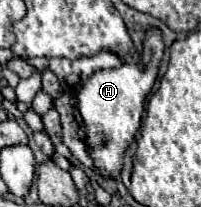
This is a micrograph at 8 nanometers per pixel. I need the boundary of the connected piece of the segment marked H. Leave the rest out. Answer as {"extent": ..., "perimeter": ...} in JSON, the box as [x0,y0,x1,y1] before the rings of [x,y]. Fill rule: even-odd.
{"extent":[77,29,163,177],"perimeter":[[[149,29],[145,39],[145,51],[143,59],[137,63],[123,63],[119,69],[109,71],[97,71],[85,87],[77,93],[79,99],[79,111],[85,123],[85,147],[89,157],[93,159],[93,165],[99,169],[101,177],[119,177],[123,167],[123,153],[133,143],[141,115],[143,115],[143,103],[147,93],[151,91],[157,75],[159,61],[163,57],[163,41],[159,29]]]}

